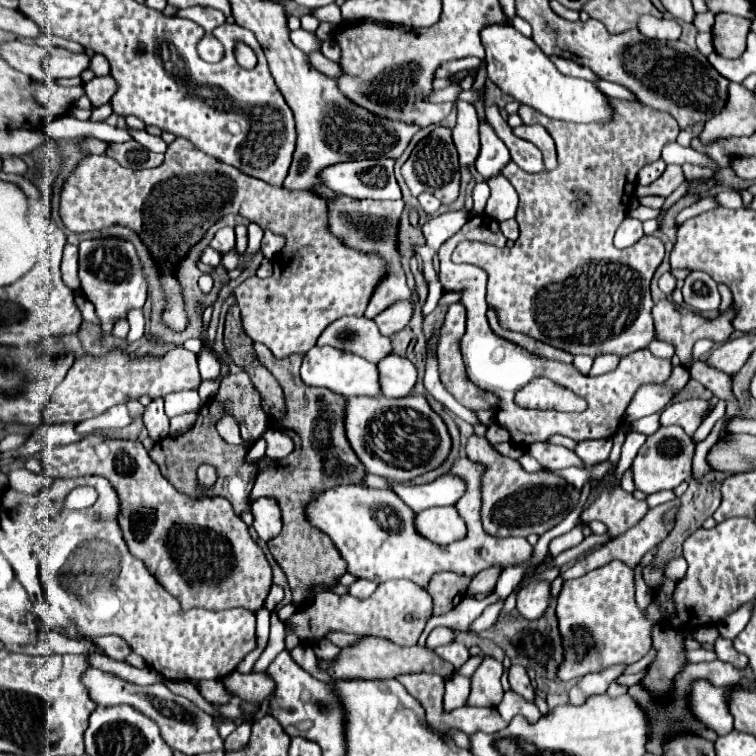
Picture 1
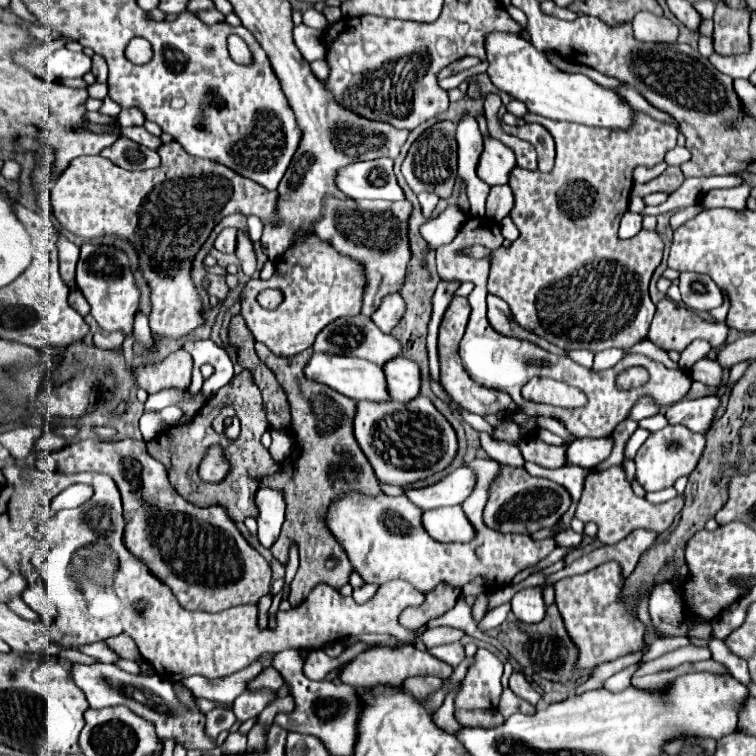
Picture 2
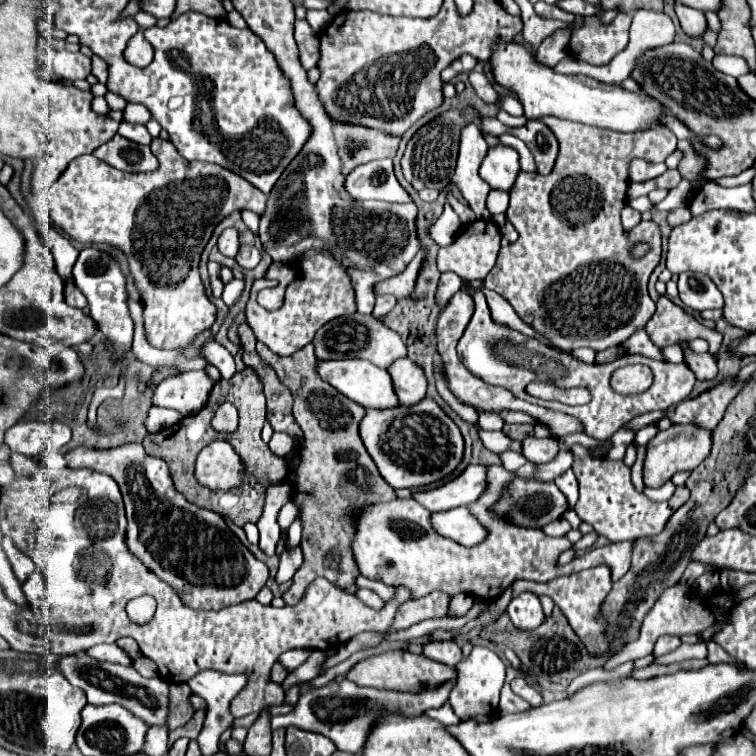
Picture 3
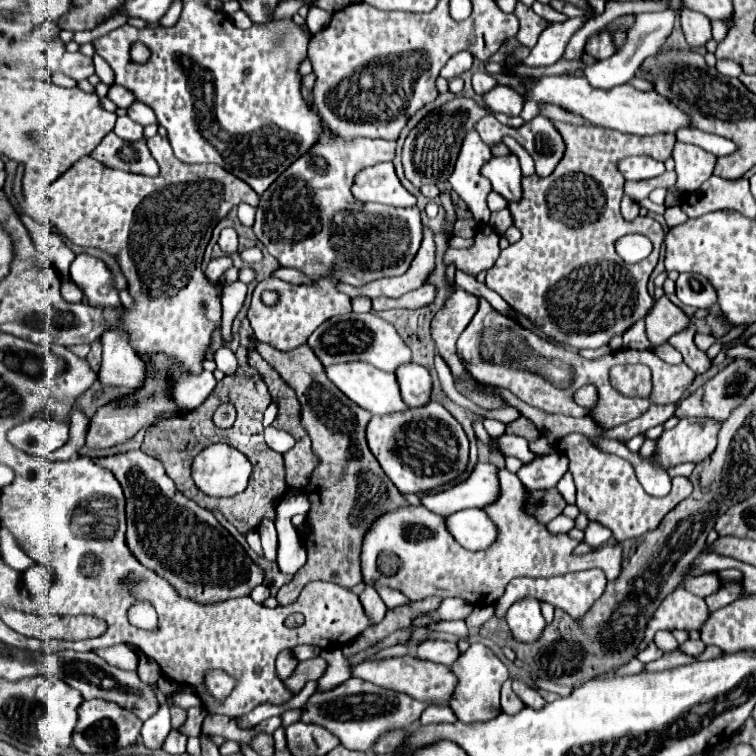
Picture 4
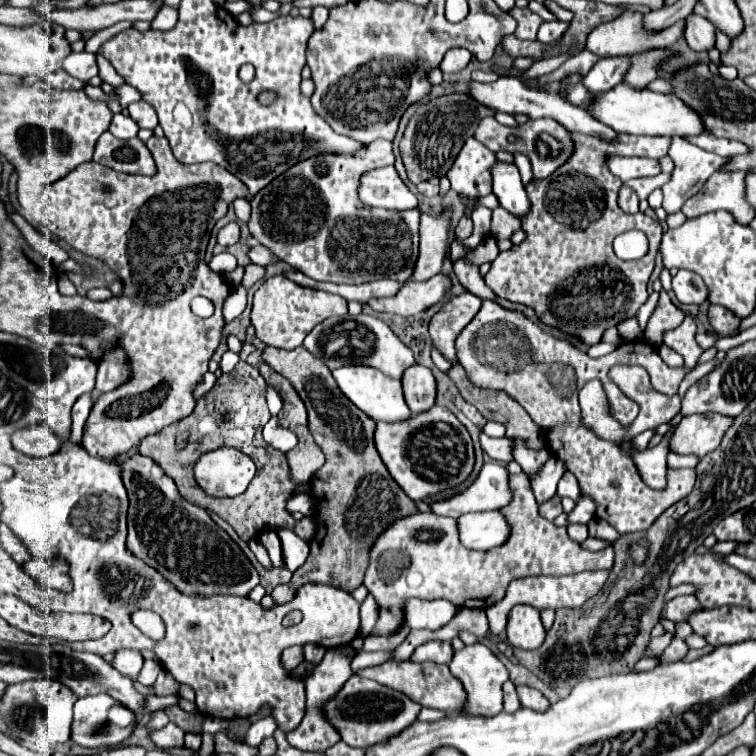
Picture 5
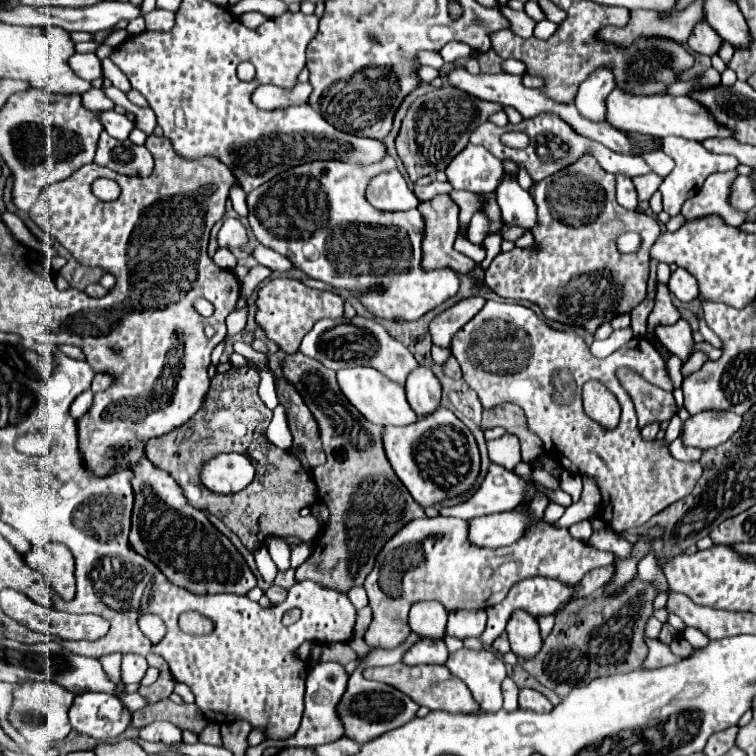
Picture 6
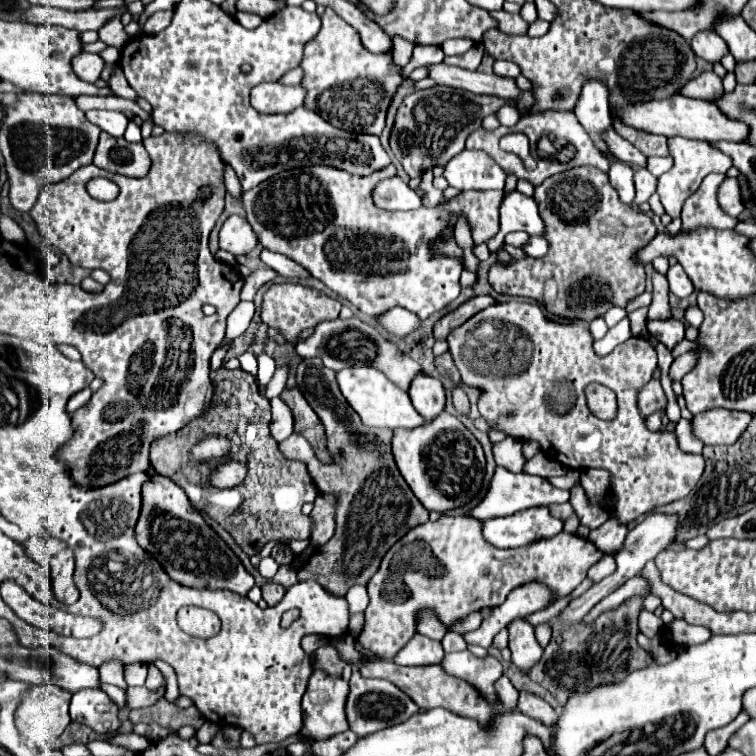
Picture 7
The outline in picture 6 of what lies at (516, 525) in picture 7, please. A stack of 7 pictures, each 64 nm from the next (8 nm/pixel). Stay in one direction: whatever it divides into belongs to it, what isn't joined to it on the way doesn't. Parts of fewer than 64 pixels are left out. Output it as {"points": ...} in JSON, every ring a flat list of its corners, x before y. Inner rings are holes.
{"points":[[582,477,583,491,582,496,576,504,572,504,570,508,566,508,564,516,556,522,556,526,572,526,582,520,588,520,592,516,596,515,600,510,600,504,602,504,602,497,598,487,596,486,596,480,594,478],[534,496,532,506,530,506,528,512,498,512,498,514,492,514,492,516,476,516,472,520,466,520,468,522,468,542,476,544,476,546,482,546,482,548,510,546,526,532,528,524,534,518,542,520,546,506,548,506,548,498,546,496]]}

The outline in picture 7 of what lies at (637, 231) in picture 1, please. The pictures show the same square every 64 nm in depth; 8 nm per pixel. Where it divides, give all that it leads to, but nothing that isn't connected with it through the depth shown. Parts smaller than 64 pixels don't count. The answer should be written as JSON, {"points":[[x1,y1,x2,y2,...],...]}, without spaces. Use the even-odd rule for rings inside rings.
{"points":[[616,162,616,164,612,164,608,176,610,176,610,184,616,188,620,200,624,204,632,204,634,194,636,194,634,192,634,180,632,180,632,168,624,166,622,162]]}

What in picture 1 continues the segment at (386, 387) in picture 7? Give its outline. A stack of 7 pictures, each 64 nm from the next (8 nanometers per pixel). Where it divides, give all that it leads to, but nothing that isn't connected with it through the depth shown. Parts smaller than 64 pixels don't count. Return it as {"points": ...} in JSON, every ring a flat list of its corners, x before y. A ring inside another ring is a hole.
{"points":[[314,346,304,354,302,360,302,380,308,386,320,386,320,388,328,388,344,398,350,396,378,396,380,394,380,386,378,386,378,368,376,364,344,352,340,348,332,348,332,346]]}

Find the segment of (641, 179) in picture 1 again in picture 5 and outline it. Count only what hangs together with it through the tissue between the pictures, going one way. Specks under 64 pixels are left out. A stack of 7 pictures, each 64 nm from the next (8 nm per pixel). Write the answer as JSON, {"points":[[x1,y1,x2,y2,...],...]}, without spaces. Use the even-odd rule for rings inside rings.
{"points":[[610,156,608,158,610,170,620,176,624,182,632,178,646,178,646,176,656,176,662,172,660,162,652,158,638,158,638,156]]}

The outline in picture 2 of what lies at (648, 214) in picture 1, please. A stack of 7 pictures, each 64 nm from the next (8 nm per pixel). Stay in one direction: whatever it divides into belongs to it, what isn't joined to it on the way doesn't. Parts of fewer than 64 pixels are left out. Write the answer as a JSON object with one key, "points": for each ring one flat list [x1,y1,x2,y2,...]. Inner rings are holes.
{"points":[[710,176,710,178,686,178,684,184,672,192,668,196,668,200,660,206,646,206,640,214,642,216,658,216,664,212,670,212,674,208,686,208,692,206,696,202,700,202,704,198,706,192,710,192,712,188,730,188,730,186,738,186,742,184,740,176]]}

